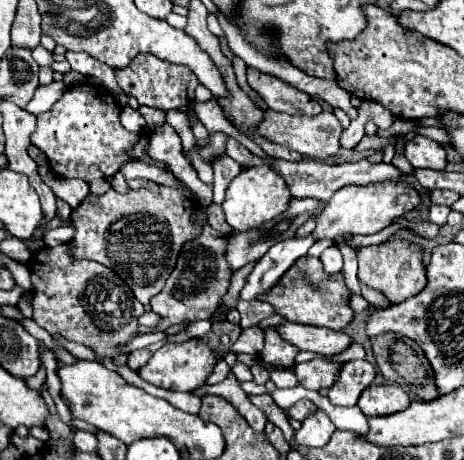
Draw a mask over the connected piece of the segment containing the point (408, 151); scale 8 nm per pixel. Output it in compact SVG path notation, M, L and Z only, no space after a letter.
M415 136L405 144L405 158L415 168L429 168L429 170L445 170L447 166L447 152L441 144L425 138Z

